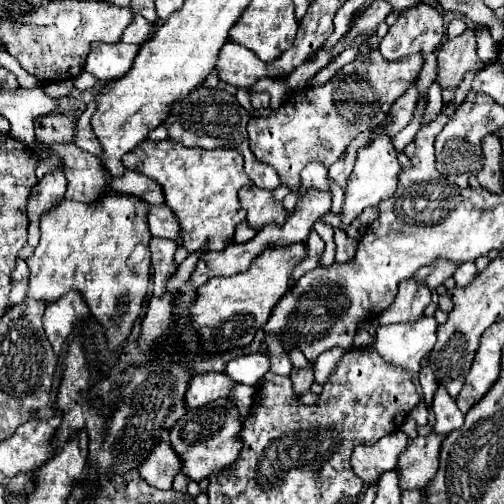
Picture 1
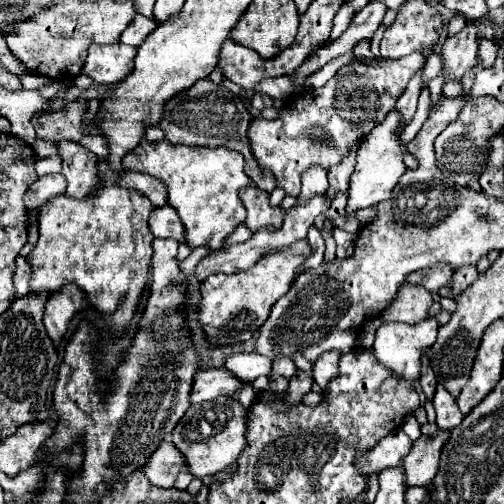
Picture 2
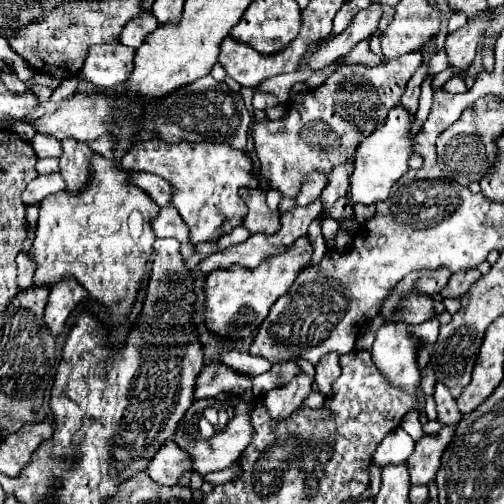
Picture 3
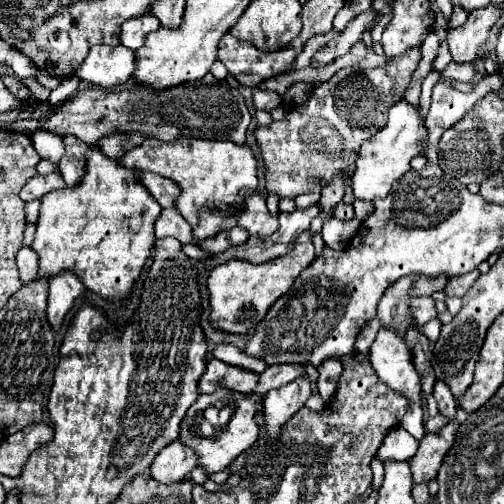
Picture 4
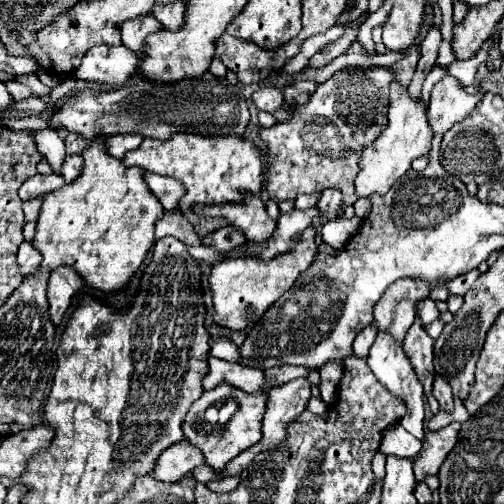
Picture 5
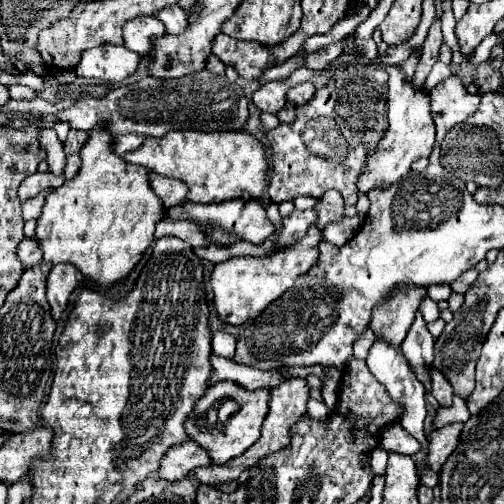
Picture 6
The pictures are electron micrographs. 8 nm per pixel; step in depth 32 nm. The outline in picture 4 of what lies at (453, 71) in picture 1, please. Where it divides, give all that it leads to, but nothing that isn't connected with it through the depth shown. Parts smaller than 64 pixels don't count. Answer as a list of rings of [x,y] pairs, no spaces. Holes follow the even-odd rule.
[[[490,4],[488,8],[480,8],[480,12],[472,12],[466,24],[448,32],[448,50],[454,62],[464,64],[472,62],[478,54],[480,44],[488,38],[492,24],[500,18],[500,6]]]

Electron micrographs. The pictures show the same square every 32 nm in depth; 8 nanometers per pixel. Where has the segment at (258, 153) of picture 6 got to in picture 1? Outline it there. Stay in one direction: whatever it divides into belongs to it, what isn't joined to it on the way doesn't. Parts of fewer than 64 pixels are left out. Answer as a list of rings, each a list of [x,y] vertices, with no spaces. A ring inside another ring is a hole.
[[[144,140],[122,160],[128,170],[140,172],[162,186],[164,204],[180,224],[176,244],[186,248],[188,254],[222,250],[232,242],[236,226],[246,218],[246,210],[238,202],[238,190],[252,184],[244,172],[244,158],[236,150],[226,147],[202,150],[186,148],[172,140]]]

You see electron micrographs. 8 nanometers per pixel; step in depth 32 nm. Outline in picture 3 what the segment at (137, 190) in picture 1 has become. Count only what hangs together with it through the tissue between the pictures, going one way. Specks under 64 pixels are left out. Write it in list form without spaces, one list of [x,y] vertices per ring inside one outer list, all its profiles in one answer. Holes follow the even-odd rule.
[[[130,172],[128,180],[130,180],[130,184],[138,186],[140,190],[144,190],[152,198],[152,202],[156,202],[160,208],[170,204],[172,190],[168,188],[166,180],[160,180],[160,176],[152,176],[148,172],[146,174],[144,172]]]

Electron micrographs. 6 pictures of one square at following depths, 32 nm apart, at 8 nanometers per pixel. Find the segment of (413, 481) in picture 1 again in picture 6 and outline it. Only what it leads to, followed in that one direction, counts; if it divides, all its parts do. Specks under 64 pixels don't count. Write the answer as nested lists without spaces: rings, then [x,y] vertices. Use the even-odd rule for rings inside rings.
[[[450,424],[444,426],[440,430],[430,432],[428,436],[428,450],[426,450],[426,458],[424,458],[424,466],[438,472],[444,464],[444,460],[450,456],[450,452],[456,448],[458,438],[460,438],[460,430],[462,424]]]

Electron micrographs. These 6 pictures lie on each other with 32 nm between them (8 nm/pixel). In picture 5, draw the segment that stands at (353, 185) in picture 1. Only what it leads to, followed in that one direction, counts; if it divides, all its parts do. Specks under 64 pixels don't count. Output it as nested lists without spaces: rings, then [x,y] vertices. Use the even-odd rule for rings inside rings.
[[[392,84],[392,98],[388,108],[388,126],[380,136],[368,144],[360,158],[360,170],[354,178],[354,188],[358,198],[370,198],[374,194],[384,196],[394,182],[410,170],[410,162],[418,156],[428,154],[428,144],[432,142],[432,128],[428,128],[428,110],[422,100],[410,100],[408,92],[400,84]]]

